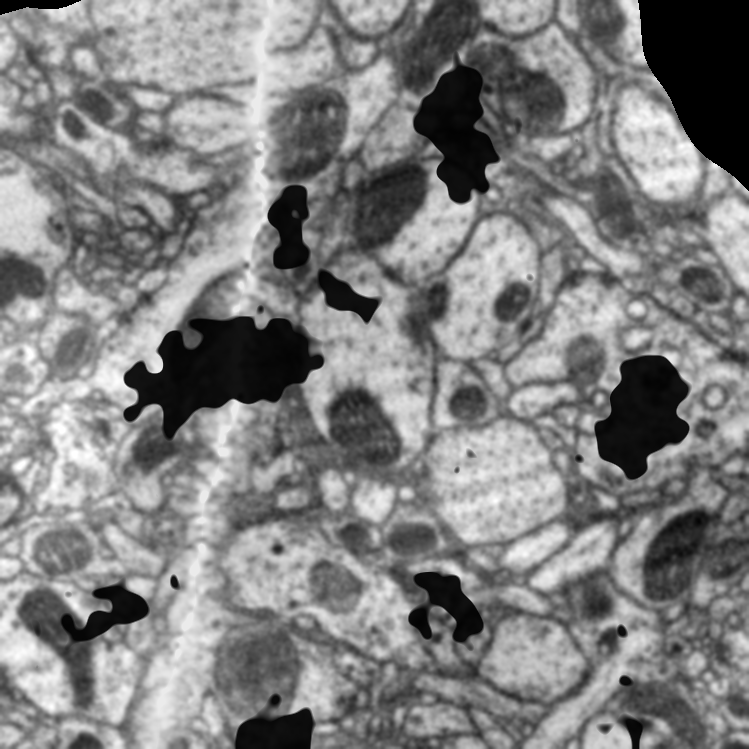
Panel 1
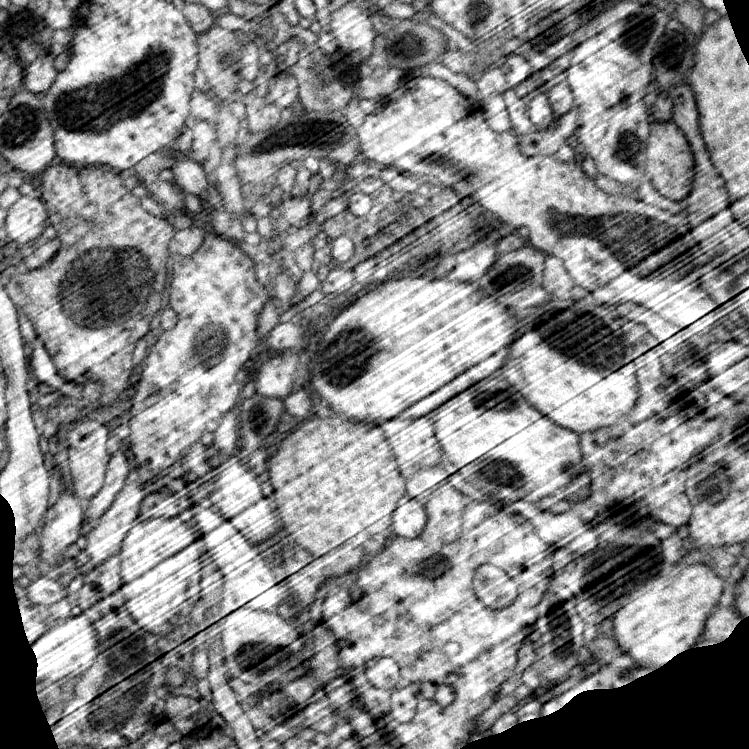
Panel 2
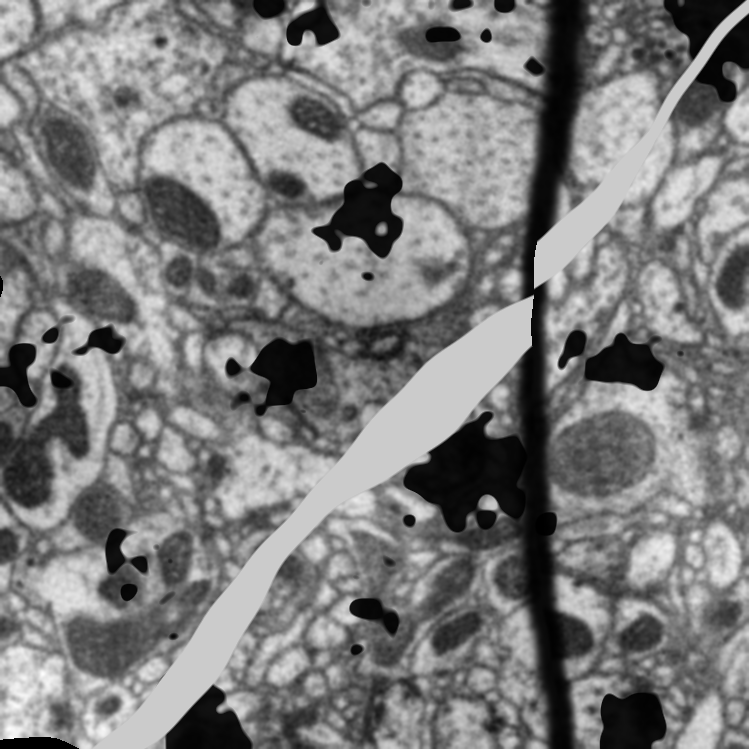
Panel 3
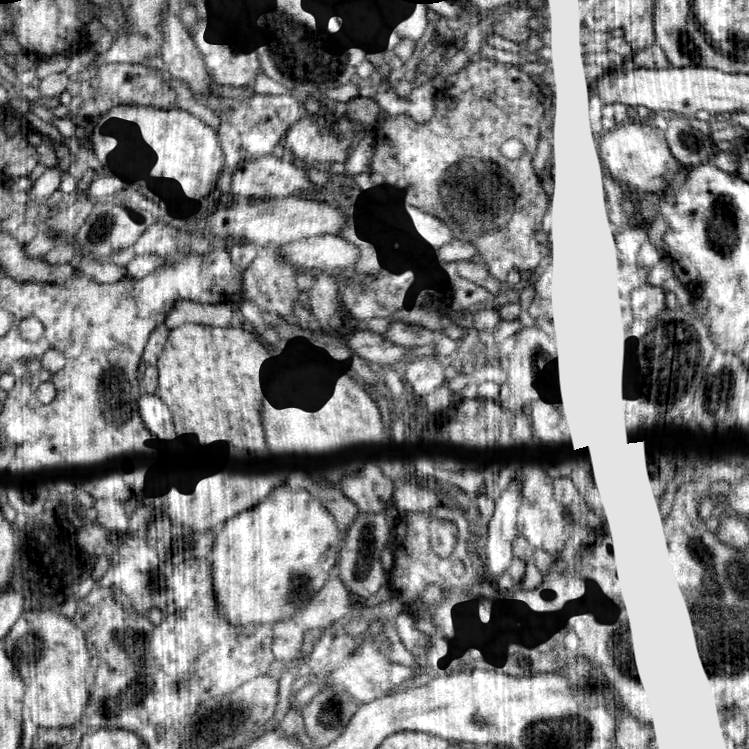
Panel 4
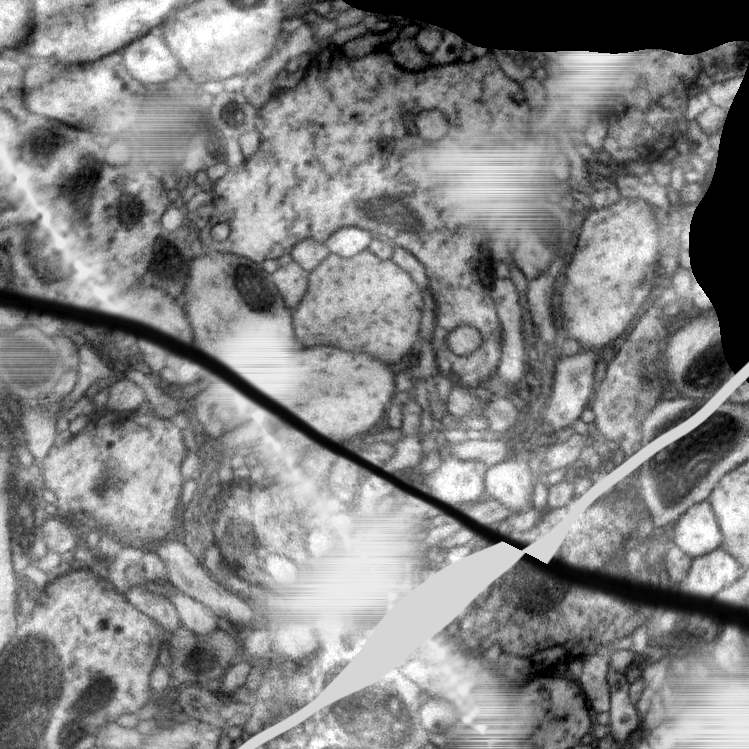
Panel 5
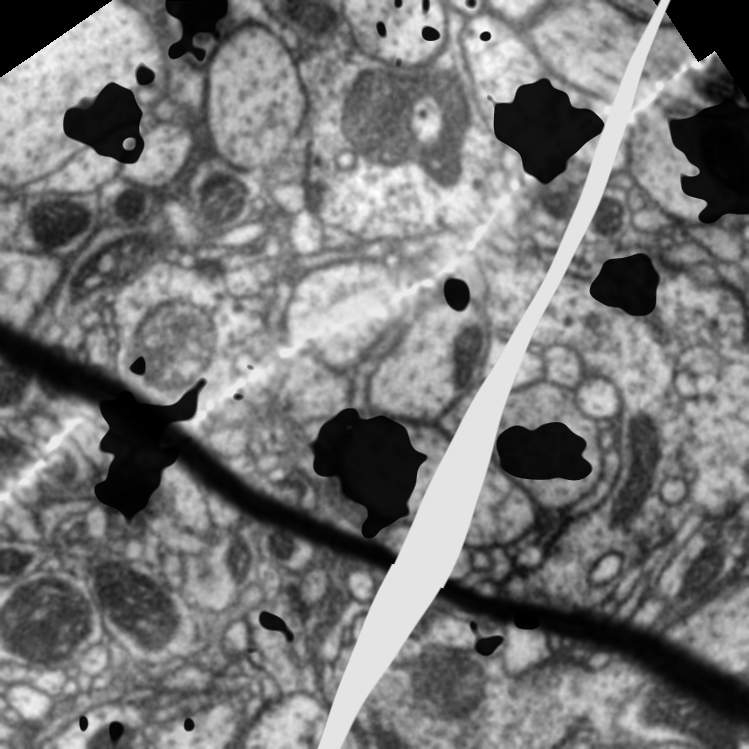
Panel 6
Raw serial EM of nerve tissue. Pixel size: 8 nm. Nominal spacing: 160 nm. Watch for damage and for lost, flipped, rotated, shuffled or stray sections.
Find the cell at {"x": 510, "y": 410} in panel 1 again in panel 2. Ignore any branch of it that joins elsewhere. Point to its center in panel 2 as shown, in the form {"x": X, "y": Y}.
{"x": 407, "y": 516}

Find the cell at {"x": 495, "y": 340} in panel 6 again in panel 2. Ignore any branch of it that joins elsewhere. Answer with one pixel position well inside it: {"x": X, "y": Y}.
{"x": 413, "y": 446}

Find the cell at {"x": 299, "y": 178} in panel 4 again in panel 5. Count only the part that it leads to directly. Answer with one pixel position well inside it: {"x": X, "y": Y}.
{"x": 573, "y": 384}

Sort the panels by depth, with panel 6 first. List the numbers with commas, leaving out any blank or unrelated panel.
6, 5, 4, 3, 2, 1

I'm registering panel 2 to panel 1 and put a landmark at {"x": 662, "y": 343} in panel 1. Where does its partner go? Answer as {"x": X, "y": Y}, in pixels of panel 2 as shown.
{"x": 491, "y": 634}

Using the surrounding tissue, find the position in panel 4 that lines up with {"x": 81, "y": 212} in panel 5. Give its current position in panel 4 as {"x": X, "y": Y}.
{"x": 157, "y": 641}

